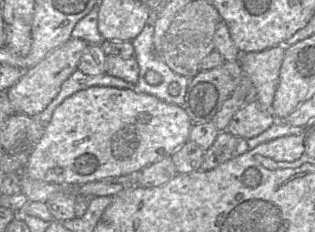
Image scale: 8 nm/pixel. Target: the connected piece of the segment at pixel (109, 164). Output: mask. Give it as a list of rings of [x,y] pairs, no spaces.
[[[93,86],[72,94],[55,108],[21,173],[34,180],[72,185],[136,175],[150,164],[171,158],[189,140],[191,127],[189,116],[182,106],[134,89]]]

